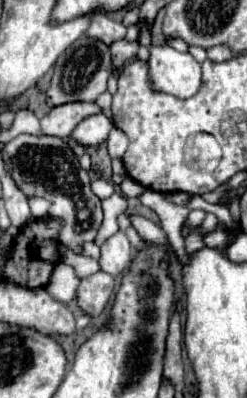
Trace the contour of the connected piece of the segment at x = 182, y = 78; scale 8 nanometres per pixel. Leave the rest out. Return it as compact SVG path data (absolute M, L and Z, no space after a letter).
M144 18L136 22L136 28L138 42L150 48L148 64L154 90L172 94L176 98L192 98L202 84L200 64L188 52L178 52L170 46L150 46L148 22Z

